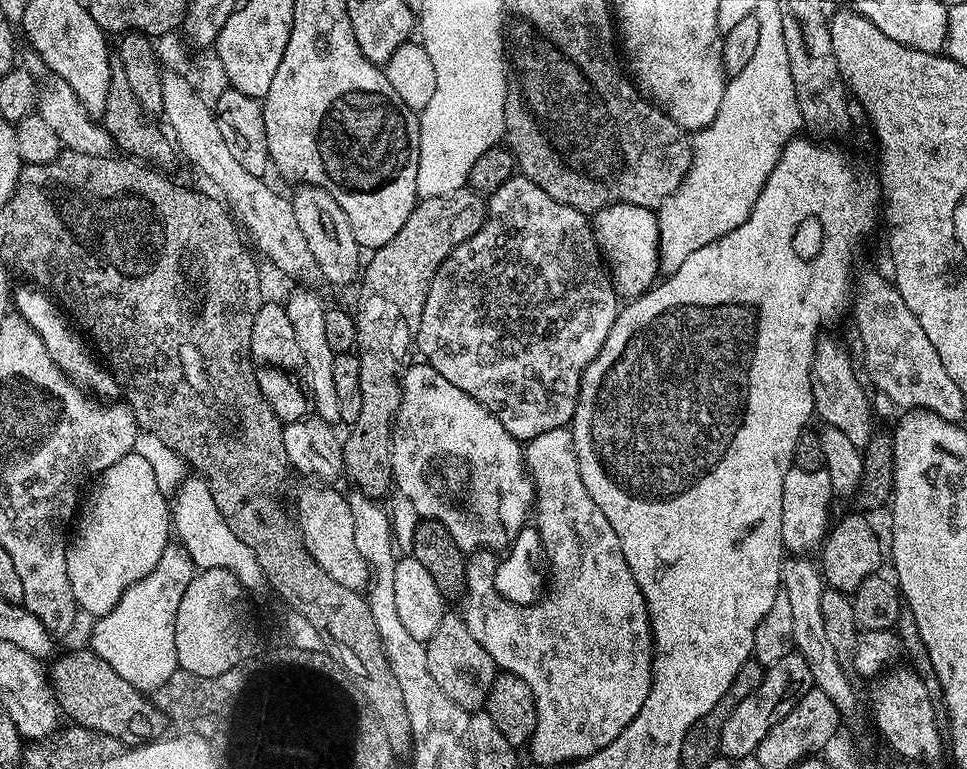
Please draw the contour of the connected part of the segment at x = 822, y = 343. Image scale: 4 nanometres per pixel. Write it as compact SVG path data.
M821 339L816 345L812 359L812 389L816 403L815 415L824 419L823 423L831 428L842 430L850 442L857 446L867 445L874 435L872 428L872 404L856 377L853 357L843 343Z

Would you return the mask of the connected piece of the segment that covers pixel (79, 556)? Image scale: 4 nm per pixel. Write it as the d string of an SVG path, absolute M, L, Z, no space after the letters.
M134 451L126 453L122 458L118 458L118 462L114 462L114 466L110 466L105 472L100 473L99 476L95 477L94 483L96 484L92 488L92 493L88 496L88 501L81 503L78 508L78 515L74 520L74 531L71 533L69 542L68 542L68 553L66 554L66 574L70 574L70 590L74 590L74 598L76 599L79 611L81 613L89 612L92 615L92 618L99 618L104 616L110 610L114 610L114 606L120 599L122 598L122 594L128 589L130 586L134 586L134 582L138 582L142 578L146 578L146 574L150 574L150 570L154 570L154 566L158 566L158 562L162 558L162 554L166 549L170 547L170 540L168 540L168 532L170 536L170 529L173 527L173 517L170 515L170 500L167 495L165 495L162 490L158 488L157 479L154 478L154 470L151 469L150 463L146 462L145 458L142 458L141 454L138 454Z

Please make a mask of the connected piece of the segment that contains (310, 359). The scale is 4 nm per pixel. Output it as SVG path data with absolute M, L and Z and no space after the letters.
M300 286L297 292L289 294L286 307L290 314L290 323L294 326L294 338L302 350L304 377L312 395L312 411L315 415L321 416L327 424L335 425L340 420L338 389L334 387L333 373L337 352L330 350L330 341L326 339L325 301L320 301L319 294L311 292L308 286Z

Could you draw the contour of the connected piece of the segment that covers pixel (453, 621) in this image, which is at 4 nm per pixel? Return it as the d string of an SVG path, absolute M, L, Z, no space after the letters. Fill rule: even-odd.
M444 615L438 630L426 641L426 662L430 665L434 682L442 686L442 694L446 694L446 698L469 710L480 710L487 705L490 688L498 675L498 669L490 654L486 654L474 634L470 634L470 626L466 626L463 615Z

